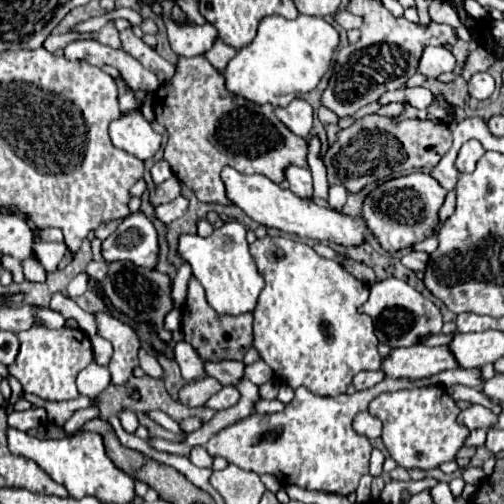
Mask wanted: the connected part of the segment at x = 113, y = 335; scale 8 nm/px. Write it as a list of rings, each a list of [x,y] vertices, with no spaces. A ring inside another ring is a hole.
[[[107,312],[97,314],[97,324],[99,324],[99,336],[109,340],[115,348],[115,354],[109,362],[111,380],[113,384],[125,384],[131,378],[133,368],[139,366],[139,358],[137,358],[139,338],[131,326],[123,324],[121,320],[113,318]]]

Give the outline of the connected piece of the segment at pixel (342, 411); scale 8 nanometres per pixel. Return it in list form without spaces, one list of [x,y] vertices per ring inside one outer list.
[[[455,368],[439,372],[431,378],[423,380],[407,380],[407,378],[385,378],[377,386],[355,392],[341,394],[335,398],[321,398],[311,394],[307,388],[297,388],[294,398],[285,406],[283,412],[277,414],[257,414],[223,428],[207,442],[207,452],[211,456],[221,456],[229,464],[241,466],[243,470],[251,470],[255,474],[273,474],[281,484],[297,484],[307,490],[321,490],[333,494],[351,494],[357,490],[359,478],[369,472],[369,454],[373,447],[369,439],[359,436],[351,422],[359,410],[367,410],[369,402],[377,398],[381,392],[395,392],[403,388],[415,386],[433,386],[445,384],[447,388],[453,384],[463,384],[471,388],[479,388],[483,384],[481,368]]]

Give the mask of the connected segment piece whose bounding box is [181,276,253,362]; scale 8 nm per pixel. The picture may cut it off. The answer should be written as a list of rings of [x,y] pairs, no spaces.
[[[195,276],[189,278],[189,294],[185,304],[181,306],[183,312],[183,332],[185,332],[185,340],[191,344],[191,336],[193,336],[193,348],[199,352],[199,356],[203,360],[243,360],[245,352],[249,350],[249,346],[253,344],[253,314],[239,314],[239,318],[231,318],[231,314],[215,314],[215,310],[211,310],[211,306],[207,304],[207,296],[203,286],[199,284],[199,280]]]

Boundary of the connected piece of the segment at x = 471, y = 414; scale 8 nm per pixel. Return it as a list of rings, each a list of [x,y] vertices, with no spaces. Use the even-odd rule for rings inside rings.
[[[471,404],[469,408],[461,410],[459,420],[469,430],[477,430],[477,428],[489,428],[489,426],[497,424],[497,414],[493,414],[489,408],[485,408],[481,404]]]

